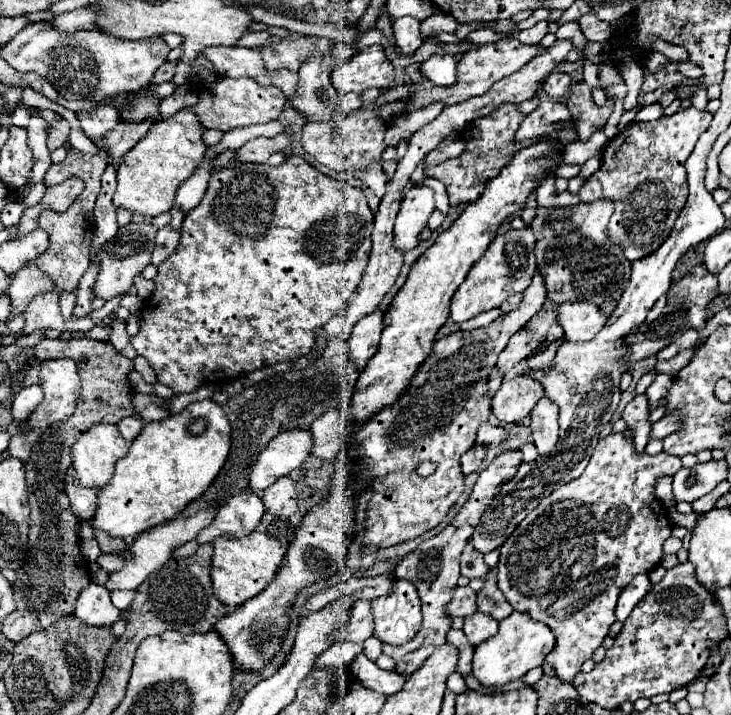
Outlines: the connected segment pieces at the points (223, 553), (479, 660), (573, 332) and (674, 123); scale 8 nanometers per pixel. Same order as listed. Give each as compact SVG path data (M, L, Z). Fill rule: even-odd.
M271 512L263 514L261 524L249 536L217 538L213 542L213 562L211 562L211 580L215 596L225 606L237 608L249 598L263 592L275 580L275 574L287 554L291 538L293 538L291 524L281 520L279 516L273 516Z
M513 612L511 616L507 616L505 620L499 622L499 632L493 638L481 642L475 648L473 676L485 688L505 686L513 680L523 678L531 668L541 666L545 656L553 650L553 646L555 646L555 636L545 624L531 620L527 614Z
M569 302L559 306L559 324L569 342L591 340L607 322L605 312L589 302Z
M691 106L679 108L673 116L661 116L655 122L631 122L623 132L609 140L601 156L601 168L581 186L581 202L595 202L599 198L613 202L615 210L607 232L627 260L635 262L649 256L669 236L689 196L683 164L689 158L689 152L693 152L697 136L709 128L711 118L713 114Z

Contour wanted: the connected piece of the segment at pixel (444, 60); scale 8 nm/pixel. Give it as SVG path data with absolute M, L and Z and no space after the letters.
M433 54L421 64L421 72L439 86L453 86L457 82L457 62L449 54Z

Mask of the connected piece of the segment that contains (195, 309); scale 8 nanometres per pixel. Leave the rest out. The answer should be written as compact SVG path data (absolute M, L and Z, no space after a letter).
M297 154L287 156L287 160L281 166L247 162L243 166L219 170L211 174L207 192L199 202L199 206L187 212L181 226L181 238L177 250L157 266L159 274L155 278L155 292L143 302L141 328L135 336L131 336L131 346L137 350L139 356L149 360L151 368L157 374L157 382L169 386L175 394L197 390L203 382L207 382L213 370L219 370L225 376L241 376L265 366L273 366L277 362L287 362L297 356L303 356L311 352L311 348L315 346L315 328L325 326L331 318L345 312L353 292L361 284L361 276L369 262L371 228L373 228L373 212L367 206L363 190L321 174L303 156Z

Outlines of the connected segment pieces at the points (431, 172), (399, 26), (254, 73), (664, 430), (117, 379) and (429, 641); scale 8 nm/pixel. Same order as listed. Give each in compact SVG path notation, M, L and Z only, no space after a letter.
M501 104L495 112L491 112L489 116L483 116L481 120L475 120L463 134L463 140L467 142L467 148L475 148L475 150L467 150L463 152L459 158L453 158L453 160L445 160L433 168L427 168L425 174L427 176L433 176L437 180L441 180L447 188L447 194L449 194L449 202L451 206L457 206L461 202L473 202L479 198L479 194L483 192L483 186L487 180L491 180L493 176L499 174L499 170L509 162L509 158L521 150L523 146L529 146L533 144L535 140L529 140L529 142L523 142L523 144L517 144L513 142L513 136L521 124L525 116L517 110L517 106L513 104Z
M403 16L401 22L393 22L393 34L395 34L395 44L399 52L403 54L413 54L423 40L419 38L419 20L411 16Z
M205 48L205 52L199 52L201 56L209 58L217 74L229 76L229 78L241 78L249 76L257 80L263 86L277 86L285 94L285 98L293 96L297 92L297 72L289 70L277 70L271 72L263 66L261 54L257 48Z
M675 414L661 418L659 422L655 422L655 424L651 426L651 436L649 436L649 440L655 440L655 438L665 438L667 434L675 432L675 430L679 428L679 424L681 424L681 422L679 422L679 418L677 418Z
M73 338L73 340L43 340L35 346L35 356L39 360L53 360L53 358L71 358L77 362L77 370L81 376L81 396L77 402L75 414L65 420L57 422L57 426L49 428L39 442L31 450L31 458L25 464L27 476L27 490L29 490L29 536L37 536L37 544L29 546L27 564L23 564L15 574L17 580L13 584L15 596L15 612L11 612L3 620L3 634L13 640L21 642L25 636L39 632L55 624L61 616L75 612L77 594L91 582L89 566L85 556L79 550L77 538L77 520L71 514L69 500L63 492L63 478L67 468L71 466L71 450L77 438L87 432L89 426L99 422L117 424L125 416L133 416L131 394L127 372L133 368L133 362L113 348L111 342L97 342L89 338Z
M501 452L479 474L479 480L477 480L469 500L459 510L459 514L453 518L451 526L441 530L435 538L429 538L429 540L421 542L413 552L409 552L405 556L405 560L399 562L399 566L395 570L395 576L405 578L405 580L415 584L415 588L419 592L419 598L421 598L421 612L423 612L421 630L417 632L417 636L413 636L413 640L409 640L407 644L401 646L388 644L383 646L383 653L387 654L395 662L395 670L399 674L407 676L407 674L415 672L433 654L433 650L437 646L445 644L445 634L451 628L451 620L449 620L449 616L445 616L445 604L449 604L449 596L453 596L453 592L457 588L457 578L461 576L461 572L459 572L459 554L461 554L465 542L471 538L475 526L479 524L481 514L489 508L493 498L501 492L501 486L517 474L517 468L519 468L519 464L515 464L515 460L503 460L503 452Z

